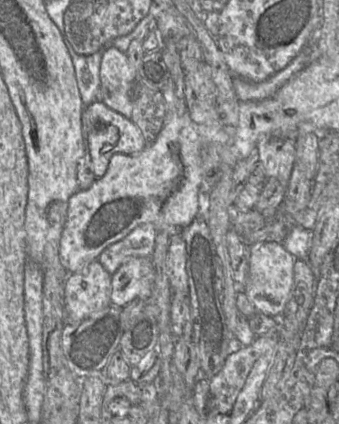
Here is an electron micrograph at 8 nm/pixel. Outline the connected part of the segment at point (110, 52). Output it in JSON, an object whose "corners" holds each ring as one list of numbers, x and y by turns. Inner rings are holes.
{"corners":[[108,44,100,66,99,101,112,110,131,119,131,88,138,79,135,67,126,52]]}

